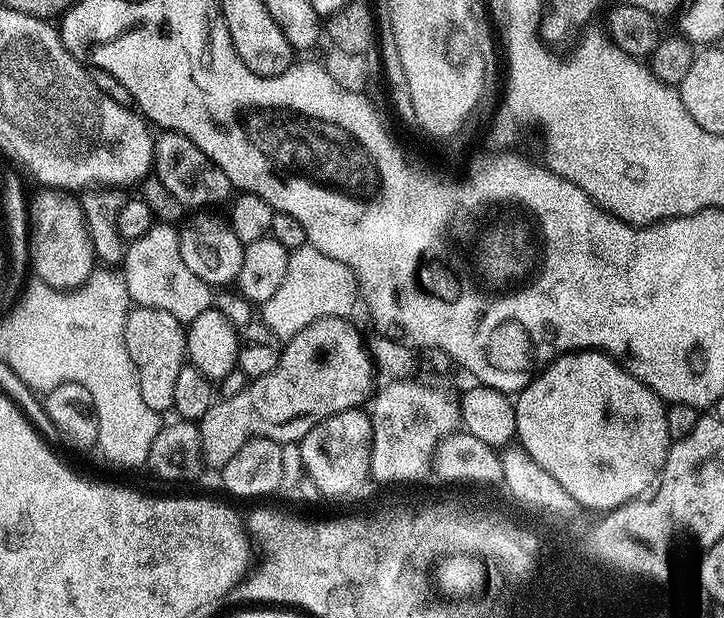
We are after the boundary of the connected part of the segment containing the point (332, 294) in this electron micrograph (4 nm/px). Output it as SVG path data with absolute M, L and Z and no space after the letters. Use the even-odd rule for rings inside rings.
M306 243L289 253L285 281L261 307L260 318L276 337L287 342L306 326L323 317L351 317L359 298L353 272L344 263L322 254L316 247Z

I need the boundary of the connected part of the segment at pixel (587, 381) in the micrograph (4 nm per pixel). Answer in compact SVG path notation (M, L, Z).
M595 350L565 352L563 356L552 361L543 372L536 373L535 378L515 397L514 405L516 410L515 439L518 441L519 447L524 448L526 454L530 454L530 458L534 458L534 462L538 462L538 466L542 466L542 470L546 474L551 474L568 491L570 498L574 498L574 502L580 504L581 509L593 508L596 514L613 512L618 506L630 502L638 494L642 494L642 490L646 490L646 486L650 486L656 475L662 470L662 462L666 462L670 441L666 430L668 409L665 401L660 399L657 392L647 388L637 376L627 372L623 363L609 356L607 352Z

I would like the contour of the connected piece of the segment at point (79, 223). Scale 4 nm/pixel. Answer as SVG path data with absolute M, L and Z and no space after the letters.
M40 190L36 197L34 195L31 197L29 254L31 271L34 274L36 271L35 279L41 284L51 288L71 290L81 288L90 279L97 258L96 253L92 251L92 239L88 233L84 212L80 209L79 199L69 198L56 190Z

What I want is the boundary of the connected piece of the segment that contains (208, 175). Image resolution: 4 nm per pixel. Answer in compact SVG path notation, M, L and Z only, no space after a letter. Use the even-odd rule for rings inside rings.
M161 131L154 139L155 158L153 171L176 199L190 210L202 210L204 206L227 203L234 192L234 186L217 163L208 158L190 138L176 131Z

